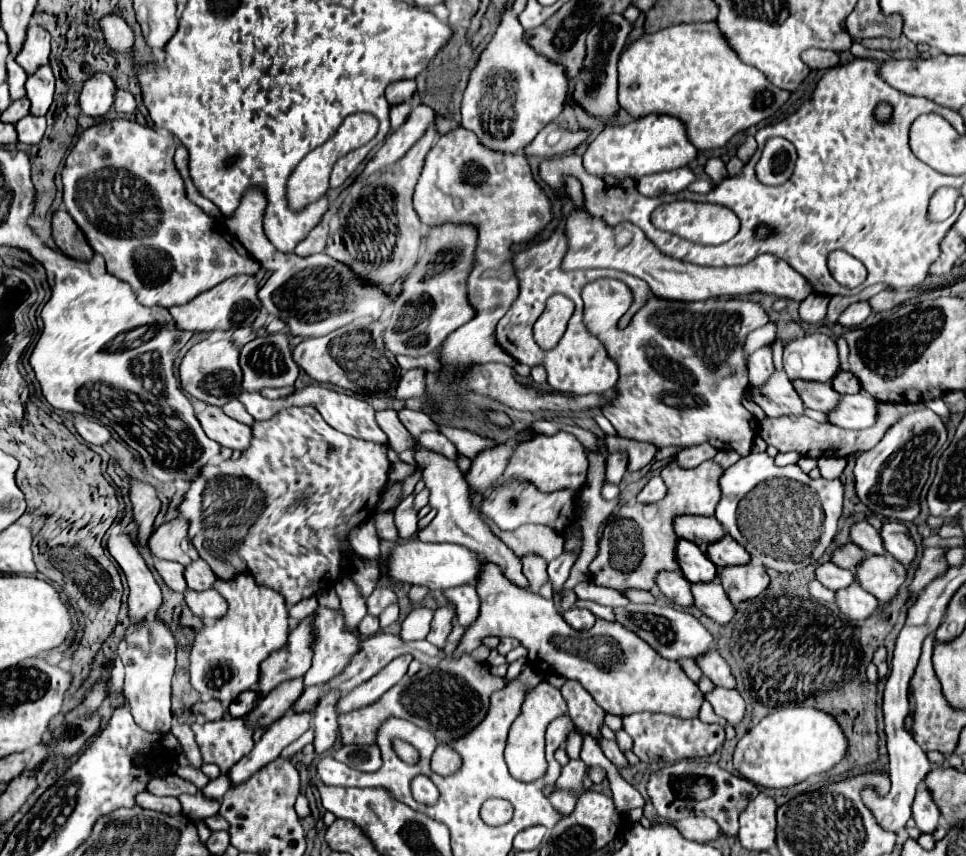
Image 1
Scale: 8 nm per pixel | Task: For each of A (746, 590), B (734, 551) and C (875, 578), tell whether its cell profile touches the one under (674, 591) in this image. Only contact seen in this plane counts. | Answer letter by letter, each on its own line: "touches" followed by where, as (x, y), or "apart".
A: apart
B: apart
C: apart

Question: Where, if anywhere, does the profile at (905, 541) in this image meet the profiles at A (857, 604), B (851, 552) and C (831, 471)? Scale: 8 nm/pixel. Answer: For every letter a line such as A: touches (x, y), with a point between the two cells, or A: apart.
A: apart
B: apart
C: apart

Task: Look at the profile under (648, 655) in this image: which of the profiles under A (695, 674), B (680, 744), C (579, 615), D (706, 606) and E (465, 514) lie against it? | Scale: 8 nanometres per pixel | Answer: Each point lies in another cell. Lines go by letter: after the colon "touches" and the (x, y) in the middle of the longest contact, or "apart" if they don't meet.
A: touches (686, 673)
B: touches (660, 712)
C: touches (574, 627)
D: apart
E: touches (505, 575)

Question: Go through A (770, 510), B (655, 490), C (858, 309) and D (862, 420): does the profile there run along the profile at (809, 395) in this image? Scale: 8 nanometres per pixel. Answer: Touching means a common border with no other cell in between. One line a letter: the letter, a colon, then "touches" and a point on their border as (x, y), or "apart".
A: apart
B: apart
C: apart
D: touches (837, 405)

